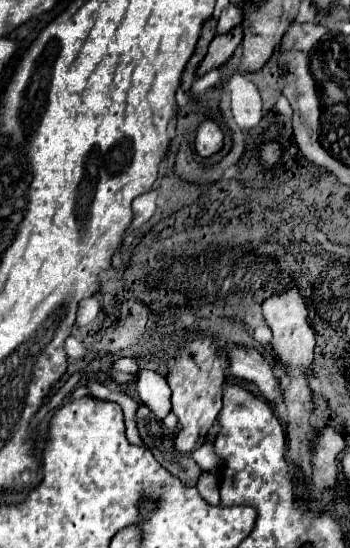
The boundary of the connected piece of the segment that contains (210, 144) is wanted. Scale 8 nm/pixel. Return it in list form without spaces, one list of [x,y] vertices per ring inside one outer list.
[[[204,120],[196,130],[196,140],[194,140],[196,154],[202,158],[210,158],[212,154],[220,152],[222,146],[224,146],[224,134],[220,126],[214,120]]]

